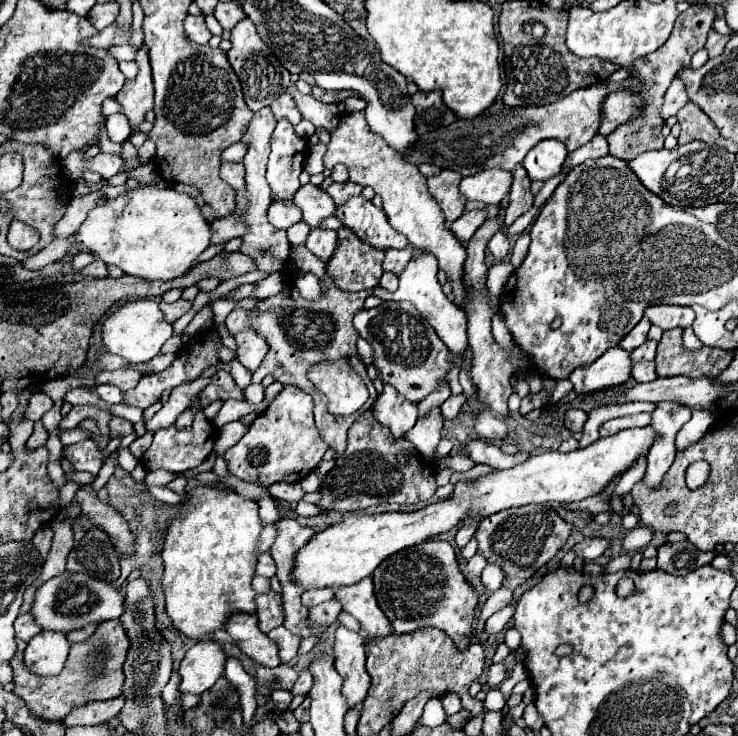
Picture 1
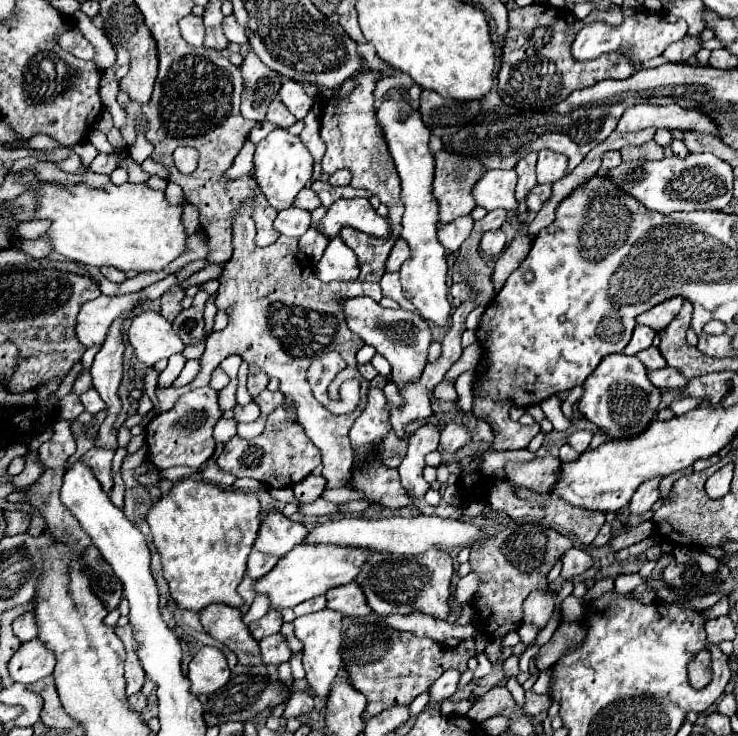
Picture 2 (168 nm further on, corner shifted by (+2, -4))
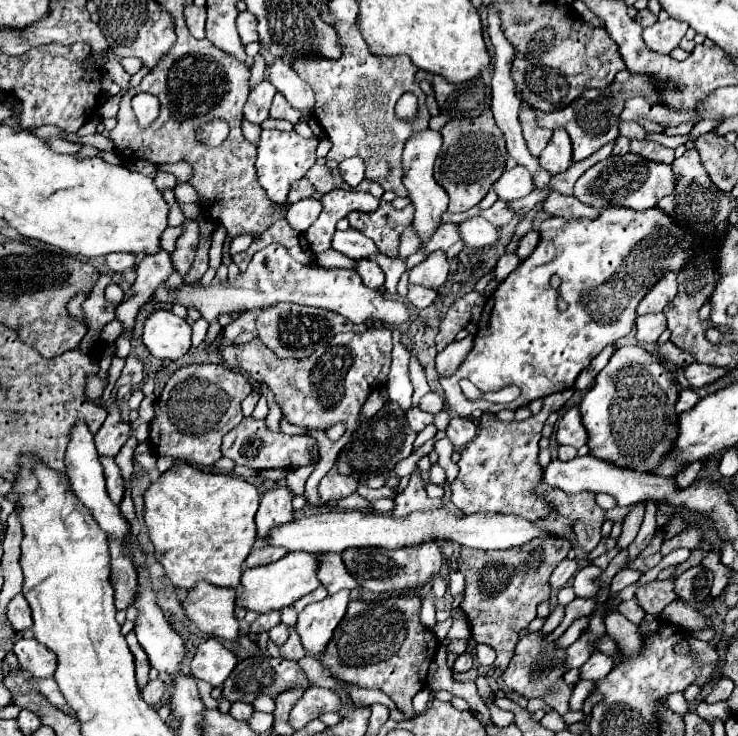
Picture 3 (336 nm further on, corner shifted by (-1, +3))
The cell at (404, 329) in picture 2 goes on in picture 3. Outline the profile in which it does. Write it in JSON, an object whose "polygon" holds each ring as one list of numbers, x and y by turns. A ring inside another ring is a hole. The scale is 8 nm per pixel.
{"polygon":[[269,245,255,253,251,259,249,267,245,273,239,273,235,281,215,281,211,287,201,289,199,283,183,283,177,295,171,295,165,285,157,289,157,301,179,301,185,307,195,307,207,321,217,319,221,313,231,313,231,311,249,311,257,307,267,307,271,303,279,301,291,301,299,305,311,305,311,307,321,307,321,309,331,309,343,317,347,317,351,323,381,323,385,327,399,327,409,321,411,313,407,303,395,301,395,299,385,299,379,291,369,289,361,283,361,277,353,269,315,269,297,263,283,245]]}

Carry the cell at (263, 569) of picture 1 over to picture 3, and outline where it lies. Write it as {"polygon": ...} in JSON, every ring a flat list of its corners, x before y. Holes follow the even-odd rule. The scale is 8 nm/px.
{"polygon":[[270,545,253,547,245,565,247,567,257,567,257,565,265,565,265,563,273,563,277,559,281,559,285,553,289,553,283,547,276,547]]}

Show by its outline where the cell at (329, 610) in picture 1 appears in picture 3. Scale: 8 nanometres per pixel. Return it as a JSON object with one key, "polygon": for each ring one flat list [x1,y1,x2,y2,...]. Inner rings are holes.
{"polygon":[[339,591,319,603,307,605,299,613,295,629,301,635,303,647,315,659,319,659,321,651,325,651,325,643,329,643,335,627,341,623,347,611,347,603,349,603,349,591]]}

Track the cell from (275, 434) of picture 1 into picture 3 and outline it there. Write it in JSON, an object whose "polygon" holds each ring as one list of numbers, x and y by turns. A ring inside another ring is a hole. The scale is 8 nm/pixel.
{"polygon":[[245,417,233,431,229,431,223,437,221,453,223,457,233,459,237,465,245,465,257,471,263,469,285,469,293,471,305,465,315,465,317,459,313,457,313,451,317,449,317,441,309,435,285,435,279,431,267,429,265,421,257,421,253,417]]}

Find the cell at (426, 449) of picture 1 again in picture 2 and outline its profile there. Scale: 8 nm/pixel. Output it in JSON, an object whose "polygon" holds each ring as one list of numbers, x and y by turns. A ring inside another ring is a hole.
{"polygon":[[442,380,442,382,434,388,434,394,436,394,440,400,456,400,454,382,452,382,452,380]]}

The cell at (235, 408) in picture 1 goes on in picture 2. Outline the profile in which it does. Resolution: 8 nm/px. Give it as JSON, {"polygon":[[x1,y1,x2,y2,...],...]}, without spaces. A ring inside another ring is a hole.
{"polygon":[[250,402,248,406,236,406,234,412,236,422,254,422,260,416,260,406,256,402]]}

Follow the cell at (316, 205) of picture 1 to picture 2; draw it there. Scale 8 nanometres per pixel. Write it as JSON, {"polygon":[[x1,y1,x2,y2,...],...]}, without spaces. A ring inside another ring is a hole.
{"polygon":[[302,188,302,190,298,192,296,200,294,200,294,206,312,212,314,208,320,206,320,198,314,194,314,190,310,190,310,188]]}

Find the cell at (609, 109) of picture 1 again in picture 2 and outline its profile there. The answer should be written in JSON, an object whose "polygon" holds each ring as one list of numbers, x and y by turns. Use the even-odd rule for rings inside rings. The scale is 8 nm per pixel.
{"polygon":[[638,104,630,108,618,122,618,132,638,132,644,128,666,128,666,130,696,130,704,134,718,134,714,120,698,108,682,108,678,104,650,106]]}

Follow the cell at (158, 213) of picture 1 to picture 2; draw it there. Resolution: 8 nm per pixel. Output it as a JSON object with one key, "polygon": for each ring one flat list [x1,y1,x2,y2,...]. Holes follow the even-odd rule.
{"polygon":[[22,170,20,184,38,192,36,220,50,220,50,228,40,236,48,240,54,252,86,266,114,266,118,270,158,272,186,248,186,232,182,226,182,208,168,204,164,192,152,190,148,184,112,184,92,188,88,184,62,186,58,182,42,182,32,170]]}

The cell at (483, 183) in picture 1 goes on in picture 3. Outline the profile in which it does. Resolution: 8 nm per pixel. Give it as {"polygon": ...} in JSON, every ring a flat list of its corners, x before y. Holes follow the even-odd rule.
{"polygon":[[521,165,513,167,513,169,505,169,501,173,501,177,493,183,493,191,497,193,499,199,503,201,513,201,513,199,521,199,525,195,529,195,533,191,533,179,529,175,529,171]]}

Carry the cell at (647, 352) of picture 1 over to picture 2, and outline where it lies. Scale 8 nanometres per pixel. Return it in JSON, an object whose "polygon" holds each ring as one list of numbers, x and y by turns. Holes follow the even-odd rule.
{"polygon":[[650,346,650,348,642,350,642,352,638,352,636,358,638,358,648,370,660,370,660,368,666,368,666,366,668,366,656,346]]}

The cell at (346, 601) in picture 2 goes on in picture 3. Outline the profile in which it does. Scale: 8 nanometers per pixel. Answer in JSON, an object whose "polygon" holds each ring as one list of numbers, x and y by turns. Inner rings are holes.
{"polygon":[[321,553,317,575,321,579,321,585,329,593,337,593,341,589,349,589,349,591,357,589,357,581,349,575,349,571,345,571,345,565,339,553]]}

